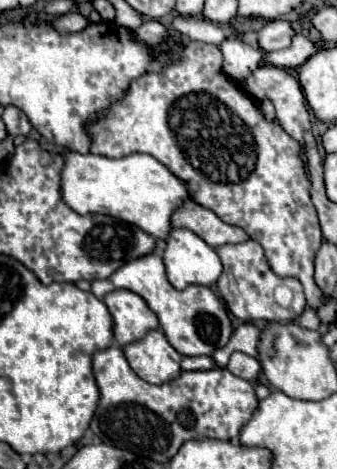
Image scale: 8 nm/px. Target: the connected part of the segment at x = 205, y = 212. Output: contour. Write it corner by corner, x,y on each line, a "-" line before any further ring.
191,199
183,201
183,205
173,211
171,227
189,229
211,247
219,247
225,243
245,243
249,239
249,235
241,227
223,223
211,209
205,209

